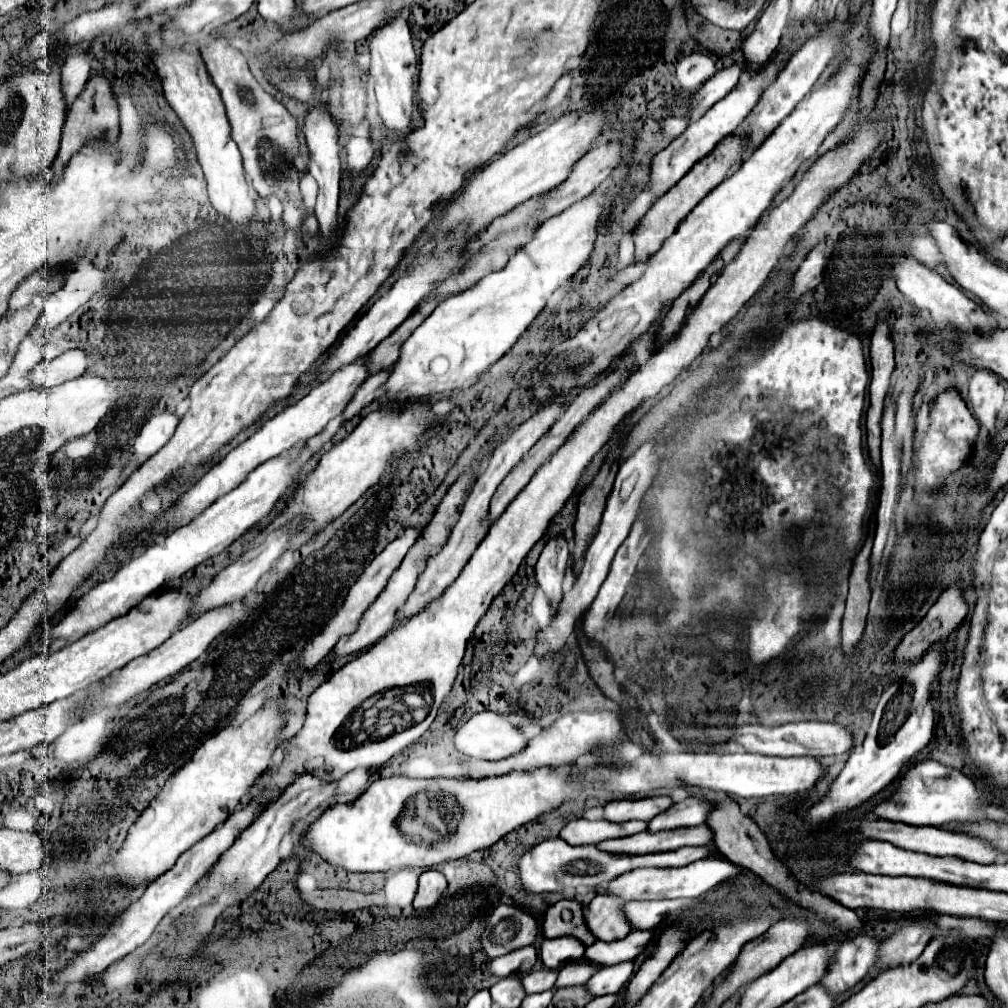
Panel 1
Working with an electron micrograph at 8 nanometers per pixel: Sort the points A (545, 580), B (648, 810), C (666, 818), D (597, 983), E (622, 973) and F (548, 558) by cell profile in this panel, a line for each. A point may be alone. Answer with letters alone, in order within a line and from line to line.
A F
B
C
D E

